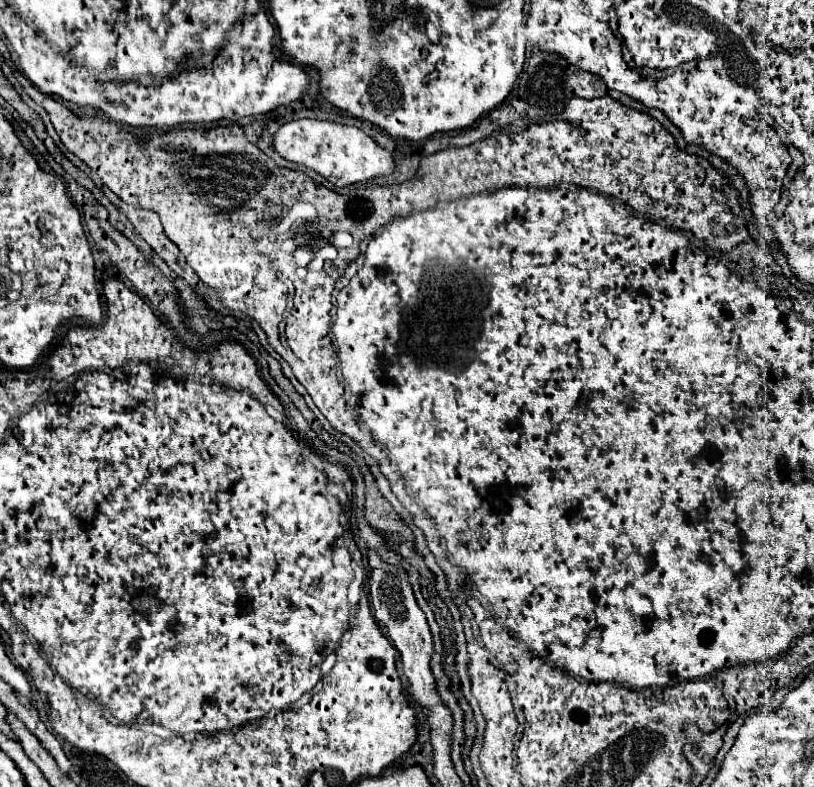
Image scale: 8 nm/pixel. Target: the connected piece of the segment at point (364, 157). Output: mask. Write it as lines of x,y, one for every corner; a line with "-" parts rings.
298,119
286,123
274,135
274,149
288,161
304,165
322,177
326,177
336,187
348,187
354,183
364,183
374,177
388,177
396,173
394,157
380,147
370,135
358,127
318,121
318,119

